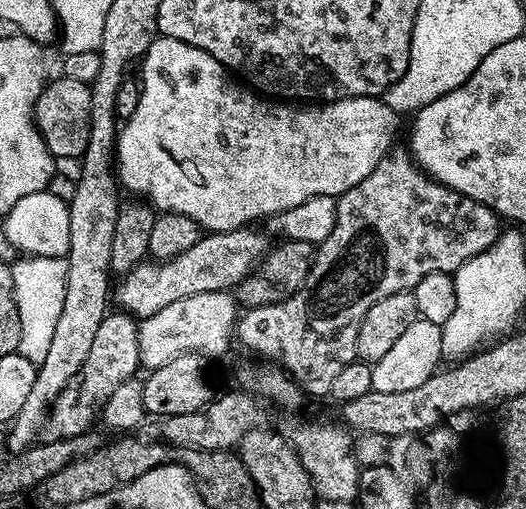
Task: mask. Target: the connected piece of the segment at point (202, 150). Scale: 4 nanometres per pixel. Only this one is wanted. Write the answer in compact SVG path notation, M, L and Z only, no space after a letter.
M158 36L157 40L151 43L145 56L140 58L140 65L139 107L135 107L135 115L128 117L120 126L117 135L115 172L120 188L124 192L126 189L129 193L138 193L141 196L138 198L147 199L148 204L161 213L187 215L194 223L200 225L202 230L211 233L222 233L252 226L260 217L262 219L274 217L277 213L287 211L291 207L299 207L299 203L303 203L307 199L316 197L336 199L341 194L351 191L351 187L355 187L355 183L363 183L363 179L367 179L367 175L371 175L371 171L375 171L375 167L379 167L379 159L388 157L395 145L393 140L397 137L399 115L395 111L391 111L391 107L387 107L387 103L381 97L348 97L342 101L313 103L308 107L298 107L293 103L270 103L264 96L258 95L252 88L242 84L224 65L220 65L214 57L207 55L207 51L199 51L199 47L191 47L179 39L163 36Z

